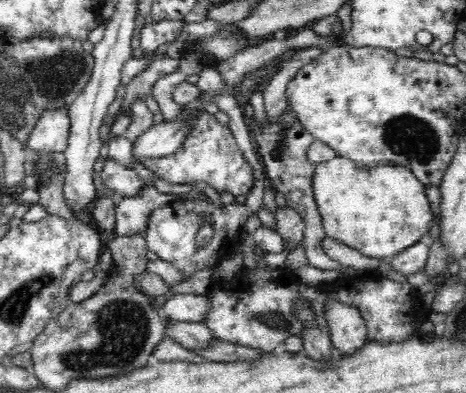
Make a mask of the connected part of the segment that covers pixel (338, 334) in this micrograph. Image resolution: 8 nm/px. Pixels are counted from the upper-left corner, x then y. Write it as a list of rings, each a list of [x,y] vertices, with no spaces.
[[[331,301],[327,319],[331,325],[331,341],[343,355],[351,357],[367,343],[369,327],[357,307]]]

